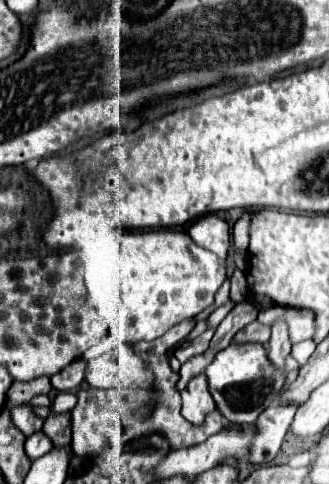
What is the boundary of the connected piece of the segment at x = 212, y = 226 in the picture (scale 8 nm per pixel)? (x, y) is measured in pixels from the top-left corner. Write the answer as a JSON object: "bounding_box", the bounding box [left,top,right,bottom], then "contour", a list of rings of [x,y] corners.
{"bounding_box":[188,215,230,261],"contour":[[[206,215],[188,229],[188,235],[196,245],[216,253],[222,261],[226,261],[226,255],[230,249],[230,231],[224,219],[216,215]]]}

